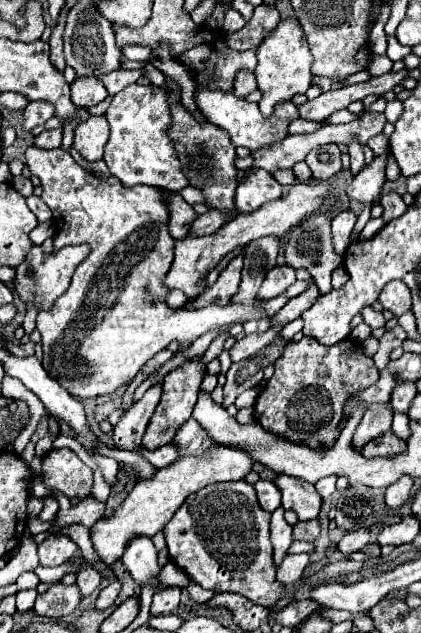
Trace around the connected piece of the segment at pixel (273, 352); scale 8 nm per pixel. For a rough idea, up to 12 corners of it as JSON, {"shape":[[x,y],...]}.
{"shape":[[281,335],[255,357],[231,363],[223,407],[263,381],[263,369],[283,355]]}

